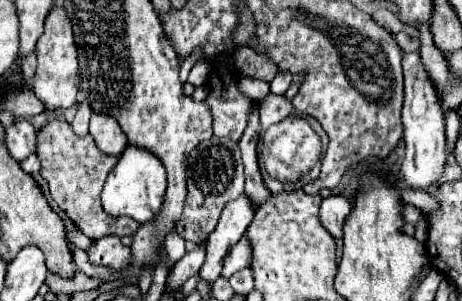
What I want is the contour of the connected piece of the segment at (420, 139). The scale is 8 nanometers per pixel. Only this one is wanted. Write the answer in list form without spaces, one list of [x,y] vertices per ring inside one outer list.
[[[402,51],[402,69],[404,69],[404,109],[402,109],[402,121],[404,121],[404,143],[406,143],[406,155],[402,161],[402,179],[412,189],[428,191],[434,187],[442,175],[444,163],[446,163],[446,135],[444,135],[444,111],[442,103],[438,101],[438,91],[426,73],[420,53],[404,53]]]

